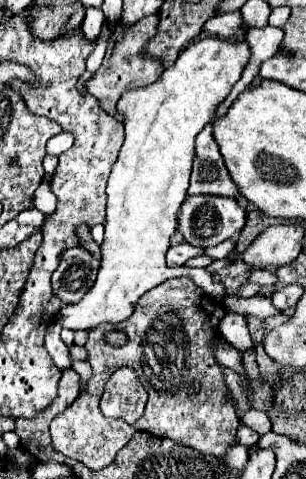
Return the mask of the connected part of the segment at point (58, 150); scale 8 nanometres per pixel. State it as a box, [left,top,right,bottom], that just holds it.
[47,131,74,155]

